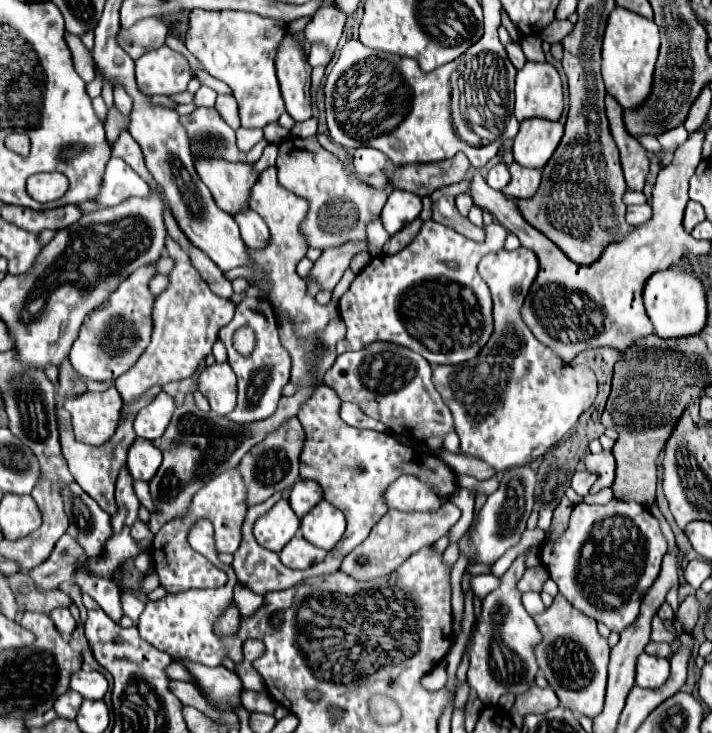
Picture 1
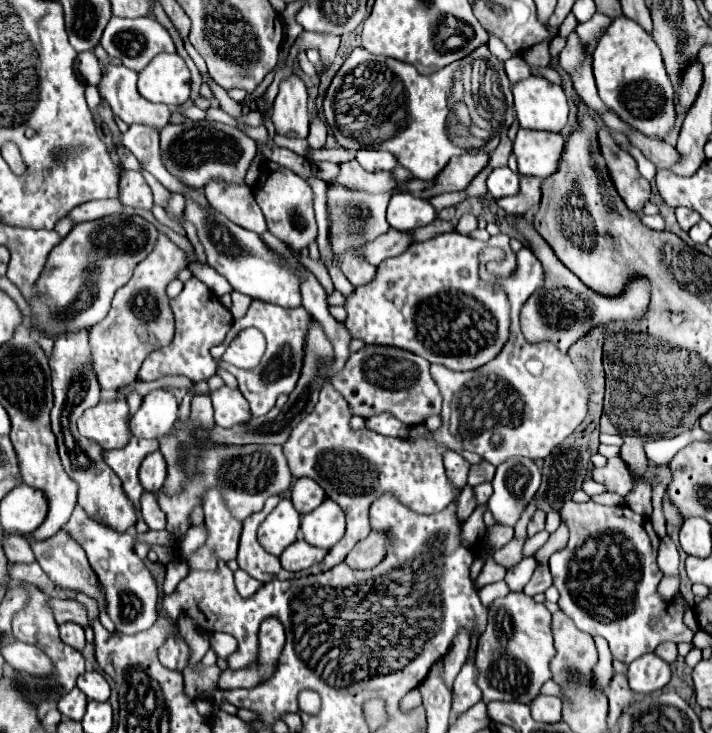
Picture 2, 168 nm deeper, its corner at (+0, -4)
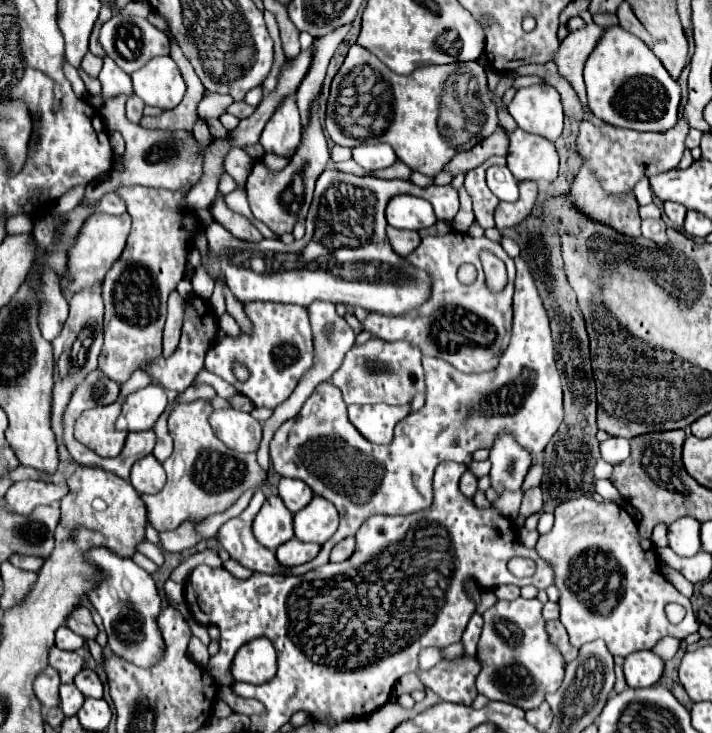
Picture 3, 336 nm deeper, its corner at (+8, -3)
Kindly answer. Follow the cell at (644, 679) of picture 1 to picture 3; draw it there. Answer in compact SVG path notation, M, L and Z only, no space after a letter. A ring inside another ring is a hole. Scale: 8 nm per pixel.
M652 651L632 653L624 661L626 683L632 689L656 685L660 681L660 677L662 677L662 671L664 671L664 663Z

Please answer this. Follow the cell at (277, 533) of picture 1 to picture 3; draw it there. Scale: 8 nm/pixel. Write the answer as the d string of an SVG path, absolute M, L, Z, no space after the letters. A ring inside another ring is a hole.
M280 497L266 499L262 511L254 519L252 531L256 541L270 551L276 551L282 543L294 537L292 513L286 509Z

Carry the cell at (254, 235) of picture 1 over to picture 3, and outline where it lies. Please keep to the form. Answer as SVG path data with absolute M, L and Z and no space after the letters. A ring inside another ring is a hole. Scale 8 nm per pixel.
M312 301L308 305L308 315L310 315L310 325L312 325L312 335L314 335L314 365L302 375L302 379L298 381L294 393L290 395L290 399L286 399L282 405L278 405L274 409L274 415L264 423L264 437L260 441L260 449L258 449L258 459L260 459L260 467L268 469L270 467L270 455L268 455L268 443L274 435L274 431L290 417L294 417L300 407L304 405L304 401L310 397L310 393L324 381L330 381L332 373L340 367L346 351L354 345L354 331L352 327L344 321L344 317L338 317L336 311L334 311L334 303L328 303L328 301Z

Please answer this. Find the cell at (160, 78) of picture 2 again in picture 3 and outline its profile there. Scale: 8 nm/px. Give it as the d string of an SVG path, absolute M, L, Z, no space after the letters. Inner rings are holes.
M168 55L152 59L130 77L134 83L134 93L152 107L174 109L186 93L180 69Z

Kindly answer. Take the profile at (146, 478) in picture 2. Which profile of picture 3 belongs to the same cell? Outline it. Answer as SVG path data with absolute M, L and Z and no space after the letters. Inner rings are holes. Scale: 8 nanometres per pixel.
M148 455L140 461L136 461L136 465L132 467L130 483L140 495L158 493L166 483L166 473L164 473L160 461L154 455Z

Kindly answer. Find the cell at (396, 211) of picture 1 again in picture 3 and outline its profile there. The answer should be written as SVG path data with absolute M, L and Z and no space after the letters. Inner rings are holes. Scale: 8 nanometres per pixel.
M396 195L386 207L388 225L396 229L422 229L436 223L434 209L428 201L414 195Z

